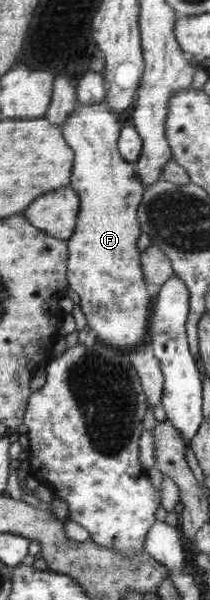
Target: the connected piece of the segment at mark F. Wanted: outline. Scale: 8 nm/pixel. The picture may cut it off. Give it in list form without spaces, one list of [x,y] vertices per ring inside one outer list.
[[[103,102],[95,105],[75,105],[69,118],[63,122],[64,138],[75,152],[75,168],[72,169],[71,187],[80,195],[80,214],[76,230],[69,237],[68,279],[69,286],[79,294],[80,307],[88,325],[97,333],[98,343],[133,350],[148,340],[149,320],[154,298],[149,293],[147,279],[141,267],[139,238],[142,235],[138,208],[146,189],[134,164],[120,154],[119,138],[122,126]]]

